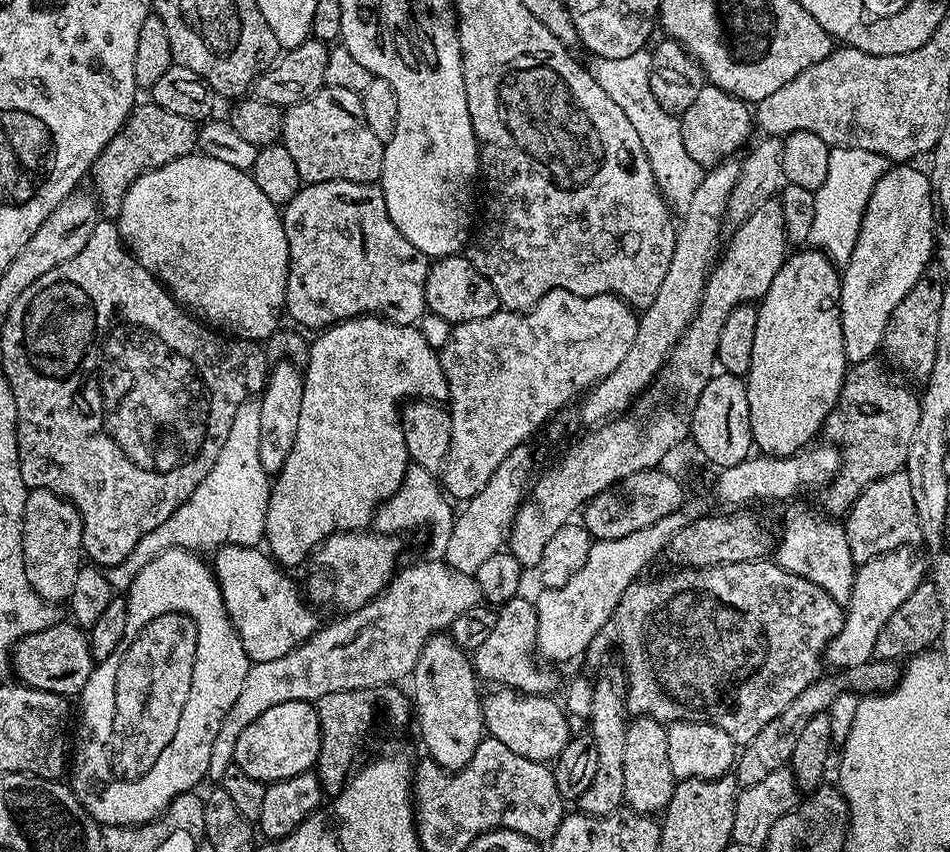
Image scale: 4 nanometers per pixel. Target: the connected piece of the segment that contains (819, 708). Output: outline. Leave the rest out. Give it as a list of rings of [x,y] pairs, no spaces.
[[[873,658],[862,666],[845,668],[832,674],[836,676],[821,675],[815,684],[802,690],[802,694],[798,694],[798,698],[794,698],[794,702],[790,702],[790,706],[786,706],[786,710],[782,710],[778,718],[774,718],[774,722],[766,722],[766,726],[762,726],[762,730],[758,730],[758,734],[754,734],[754,738],[748,744],[743,745],[734,765],[737,785],[749,788],[754,786],[754,782],[762,782],[762,778],[774,774],[774,770],[785,767],[794,754],[794,742],[802,726],[806,726],[806,722],[810,722],[810,718],[814,718],[818,713],[828,712],[831,704],[843,692],[856,692],[855,694],[886,692],[900,679],[901,671],[901,665],[895,660]]]

